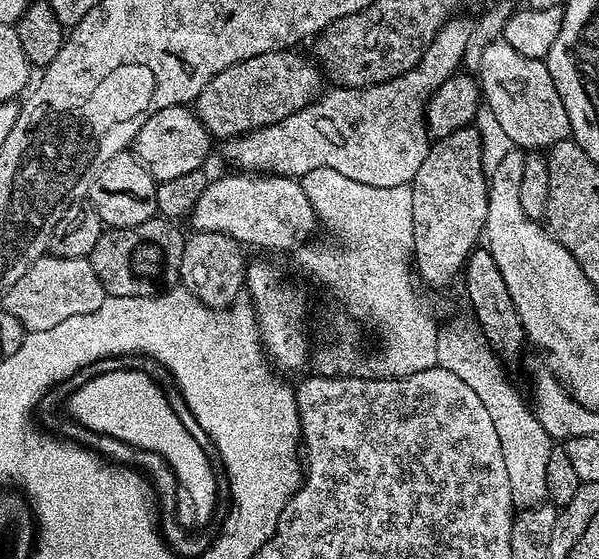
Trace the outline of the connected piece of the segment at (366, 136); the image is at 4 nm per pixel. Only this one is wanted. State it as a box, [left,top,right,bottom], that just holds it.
[223,17,473,187]

